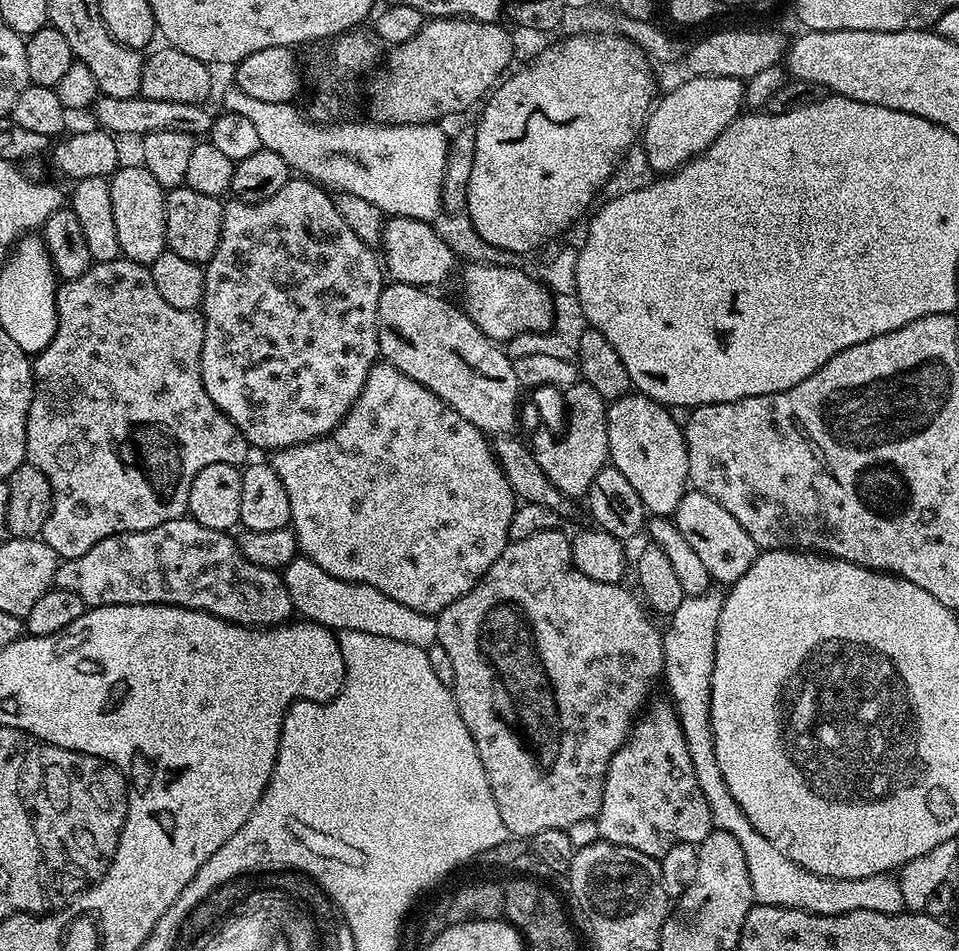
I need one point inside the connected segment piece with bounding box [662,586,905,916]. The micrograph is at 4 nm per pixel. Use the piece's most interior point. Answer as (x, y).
(690, 646)

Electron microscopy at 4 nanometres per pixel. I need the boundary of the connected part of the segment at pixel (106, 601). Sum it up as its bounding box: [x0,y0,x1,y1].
[54,518,294,628]

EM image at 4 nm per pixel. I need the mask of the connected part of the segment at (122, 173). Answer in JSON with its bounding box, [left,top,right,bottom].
[108,163,166,266]

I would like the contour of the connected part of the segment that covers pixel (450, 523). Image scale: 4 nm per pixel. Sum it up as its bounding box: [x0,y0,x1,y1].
[271,362,518,617]

